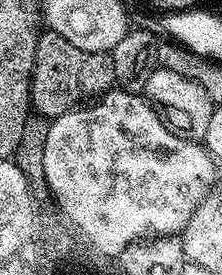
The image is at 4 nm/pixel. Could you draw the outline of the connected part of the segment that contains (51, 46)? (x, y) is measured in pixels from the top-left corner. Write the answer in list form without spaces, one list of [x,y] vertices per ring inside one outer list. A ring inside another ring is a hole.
[[[50,31],[39,34],[33,71],[35,93],[31,96],[31,107],[36,114],[39,112],[46,119],[65,115],[70,109],[80,108],[84,103],[98,99],[116,88],[110,53],[81,51],[81,47],[73,47],[69,39],[61,39],[61,35]]]

